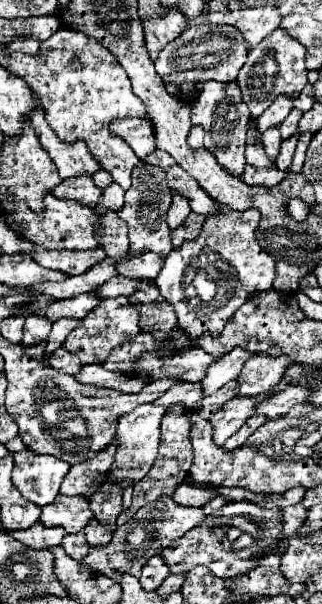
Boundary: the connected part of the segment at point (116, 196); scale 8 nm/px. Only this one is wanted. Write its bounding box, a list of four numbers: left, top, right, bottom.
[95,182,125,214]

